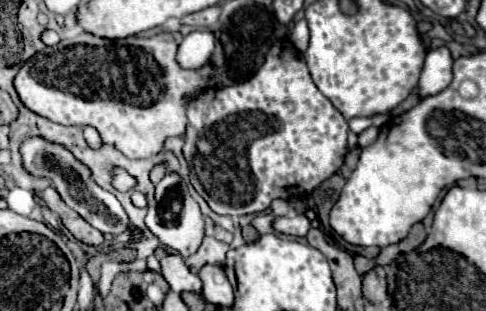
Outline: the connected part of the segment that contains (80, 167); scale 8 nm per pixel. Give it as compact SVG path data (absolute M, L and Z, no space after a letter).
M27 138L27 142L19 146L19 154L23 160L23 170L27 170L29 174L37 178L47 178L57 188L63 202L69 208L73 208L79 216L83 216L93 228L97 228L103 234L111 234L111 236L117 236L129 230L129 218L121 202L115 198L115 194L103 190L101 186L93 182L89 166L79 162L71 154L71 150L67 150L65 146L59 146L57 142L47 142L45 138Z

